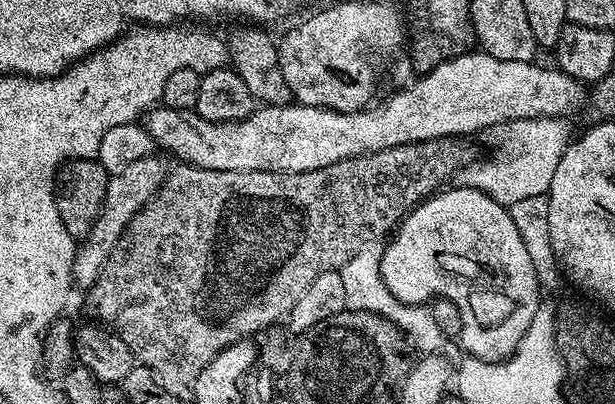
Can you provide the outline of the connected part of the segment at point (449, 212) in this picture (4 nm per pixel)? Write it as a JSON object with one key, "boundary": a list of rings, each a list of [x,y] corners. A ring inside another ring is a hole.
{"boundary":[[[456,187],[436,192],[408,212],[390,237],[391,245],[388,243],[384,247],[381,258],[383,286],[399,303],[408,306],[423,306],[436,298],[453,302],[453,306],[461,310],[464,350],[476,356],[479,362],[498,362],[512,356],[525,338],[533,322],[533,314],[537,314],[541,303],[541,289],[533,261],[510,211],[474,188]]]}

